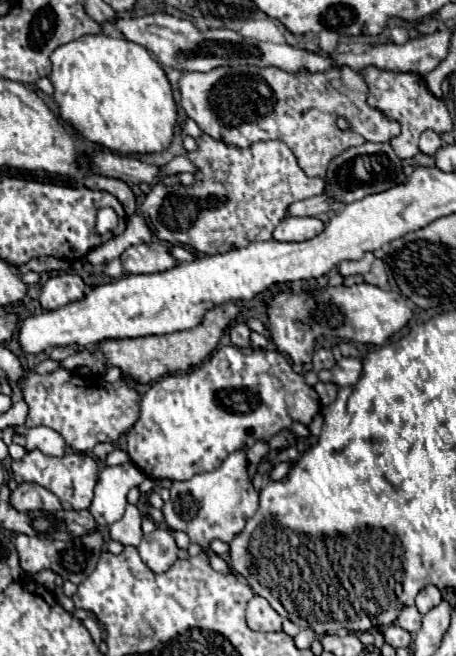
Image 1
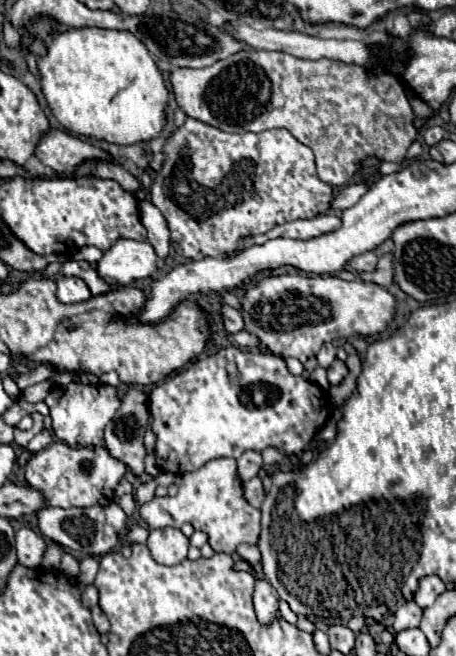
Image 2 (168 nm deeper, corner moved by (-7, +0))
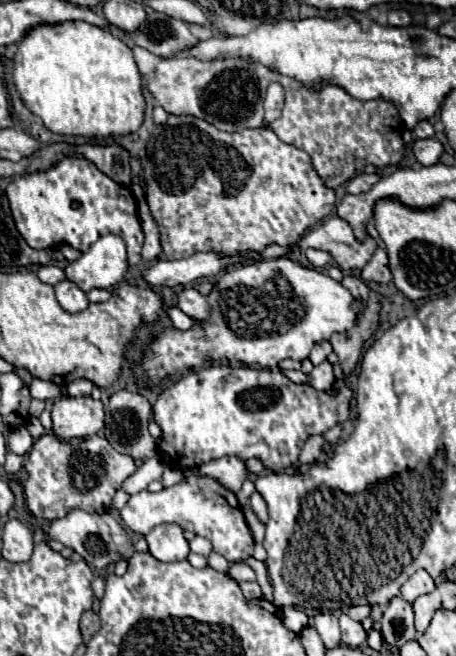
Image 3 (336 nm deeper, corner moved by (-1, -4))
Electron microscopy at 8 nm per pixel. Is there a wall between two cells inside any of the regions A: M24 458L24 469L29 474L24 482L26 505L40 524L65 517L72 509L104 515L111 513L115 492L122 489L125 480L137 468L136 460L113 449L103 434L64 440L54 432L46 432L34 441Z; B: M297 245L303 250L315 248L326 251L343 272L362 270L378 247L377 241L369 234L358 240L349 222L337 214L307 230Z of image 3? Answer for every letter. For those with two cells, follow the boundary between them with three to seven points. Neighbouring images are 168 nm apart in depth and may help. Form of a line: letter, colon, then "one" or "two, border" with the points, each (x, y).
A: one
B: one

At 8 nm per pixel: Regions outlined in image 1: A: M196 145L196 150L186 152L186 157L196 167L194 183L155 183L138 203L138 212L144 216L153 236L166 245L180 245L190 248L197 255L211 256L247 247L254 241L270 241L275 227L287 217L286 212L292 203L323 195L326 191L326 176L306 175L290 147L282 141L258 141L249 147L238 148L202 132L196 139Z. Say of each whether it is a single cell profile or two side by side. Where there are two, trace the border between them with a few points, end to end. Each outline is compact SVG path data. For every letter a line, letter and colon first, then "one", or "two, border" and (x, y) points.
A: one

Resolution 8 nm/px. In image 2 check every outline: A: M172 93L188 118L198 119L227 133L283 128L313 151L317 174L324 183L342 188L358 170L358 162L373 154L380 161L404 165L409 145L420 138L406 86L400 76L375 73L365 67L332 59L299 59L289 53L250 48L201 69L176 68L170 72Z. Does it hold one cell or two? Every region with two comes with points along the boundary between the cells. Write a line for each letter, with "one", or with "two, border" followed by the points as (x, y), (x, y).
A: one

